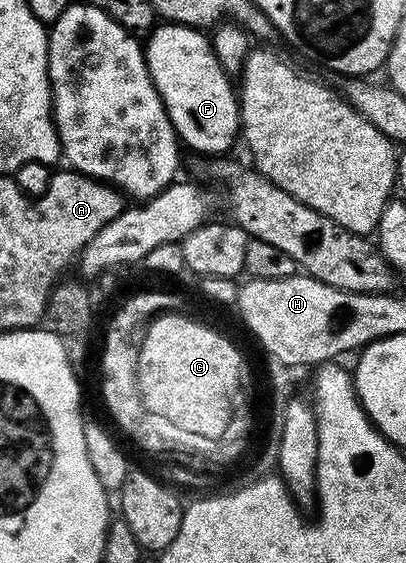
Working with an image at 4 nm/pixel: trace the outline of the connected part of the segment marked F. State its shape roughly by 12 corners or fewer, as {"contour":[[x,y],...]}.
{"contour":[[162,22],[143,50],[177,138],[204,157],[233,147],[234,80],[212,42]]}

